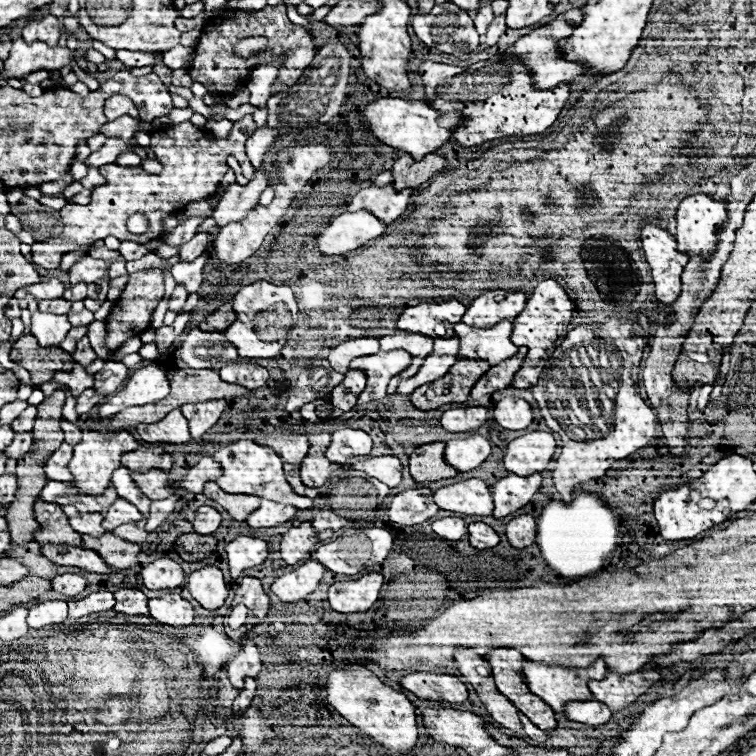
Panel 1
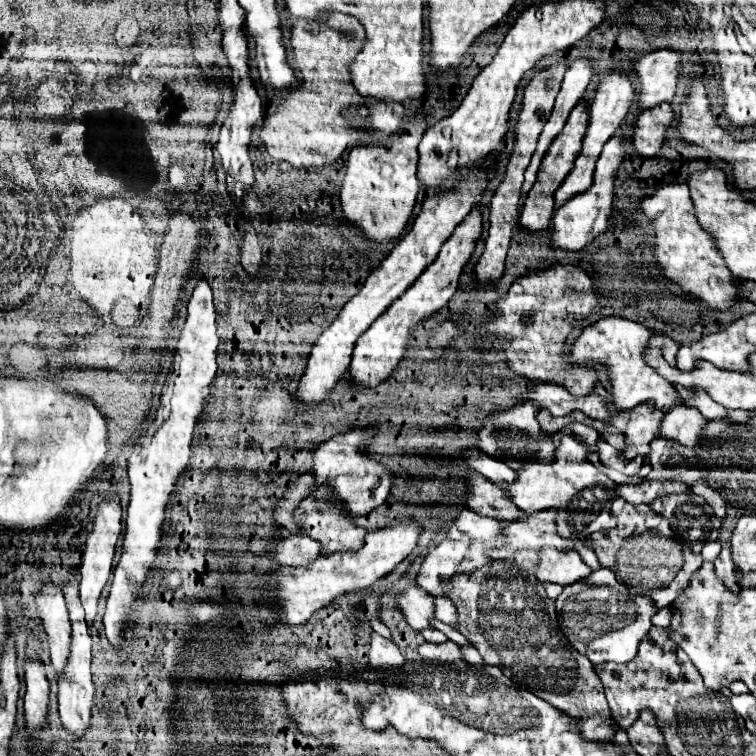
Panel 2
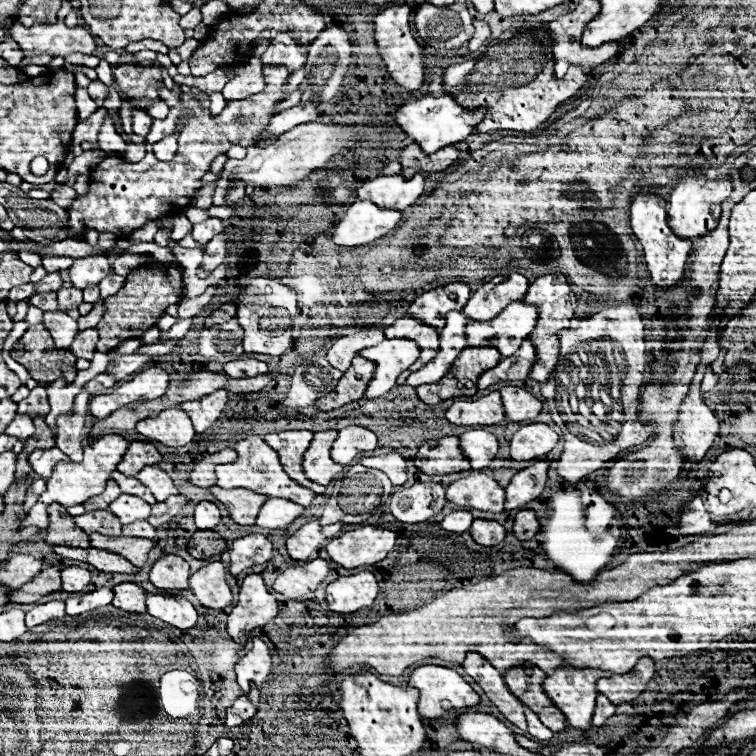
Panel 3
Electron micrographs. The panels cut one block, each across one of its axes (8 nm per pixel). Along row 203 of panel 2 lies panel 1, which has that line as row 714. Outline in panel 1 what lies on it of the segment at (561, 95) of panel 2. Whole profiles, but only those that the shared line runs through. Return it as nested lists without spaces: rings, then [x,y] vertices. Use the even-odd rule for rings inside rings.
[[[520,714],[520,722],[524,724],[524,732],[526,732],[526,736],[528,738],[532,738],[532,740],[538,740],[538,742],[544,742],[544,740],[548,740],[548,734],[544,732],[544,730],[540,730],[538,726],[534,726],[524,714]]]

